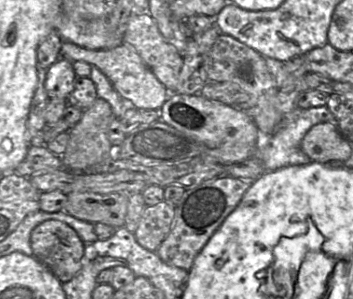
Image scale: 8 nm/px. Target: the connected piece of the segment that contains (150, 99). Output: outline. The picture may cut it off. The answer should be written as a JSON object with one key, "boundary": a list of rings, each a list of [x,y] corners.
{"boundary":[[[64,41],[61,57],[72,62],[84,61],[96,66],[108,78],[115,91],[127,103],[138,110],[159,110],[171,94],[143,62],[133,47],[122,43],[112,49],[89,50]]]}

